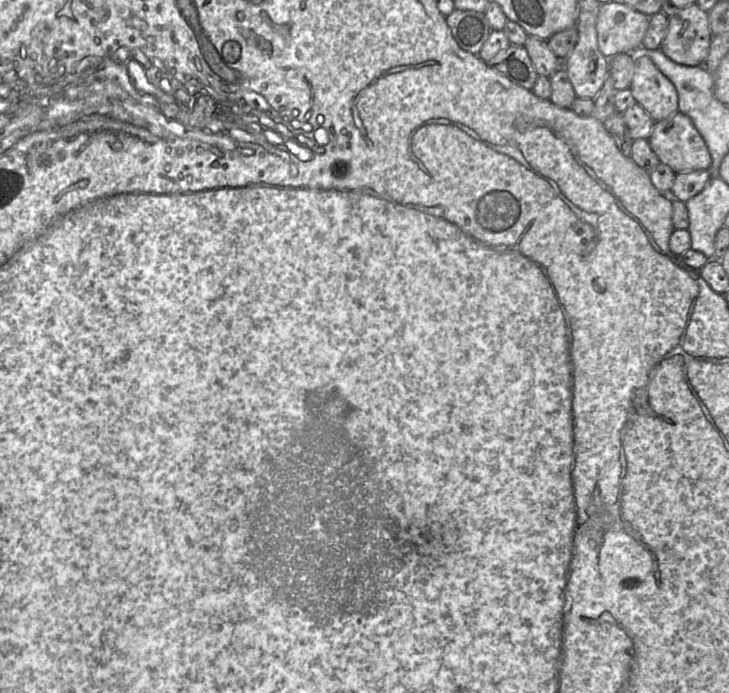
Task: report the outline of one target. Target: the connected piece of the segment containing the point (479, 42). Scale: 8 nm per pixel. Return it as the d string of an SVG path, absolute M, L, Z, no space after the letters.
M454 9L445 19L460 48L478 55L492 31L484 12Z

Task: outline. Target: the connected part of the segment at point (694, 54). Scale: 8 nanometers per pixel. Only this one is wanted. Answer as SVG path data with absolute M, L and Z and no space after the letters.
M695 3L668 17L667 32L660 50L677 64L702 66L712 37L708 12Z

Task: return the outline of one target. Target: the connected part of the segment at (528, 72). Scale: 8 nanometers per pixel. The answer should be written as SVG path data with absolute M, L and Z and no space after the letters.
M510 44L507 49L486 64L514 84L527 90L533 89L539 76L525 46Z

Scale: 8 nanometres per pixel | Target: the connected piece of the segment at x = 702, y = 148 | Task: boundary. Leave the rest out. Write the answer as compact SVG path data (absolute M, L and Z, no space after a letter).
M680 111L655 122L648 141L660 162L669 166L675 173L708 170L711 166L712 158L705 141L691 119Z

